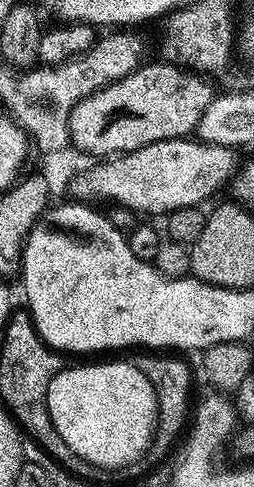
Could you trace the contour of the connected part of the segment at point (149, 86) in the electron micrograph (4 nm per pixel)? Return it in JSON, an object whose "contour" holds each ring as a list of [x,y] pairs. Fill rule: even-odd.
{"contour":[[[164,61],[156,62],[146,62],[127,77],[108,83],[105,87],[100,87],[95,94],[80,99],[69,114],[70,144],[89,155],[97,155],[93,157],[116,157],[164,139],[192,136],[199,123],[199,117],[203,117],[203,109],[207,109],[209,102],[215,98],[214,88],[195,73],[188,73]]]}

